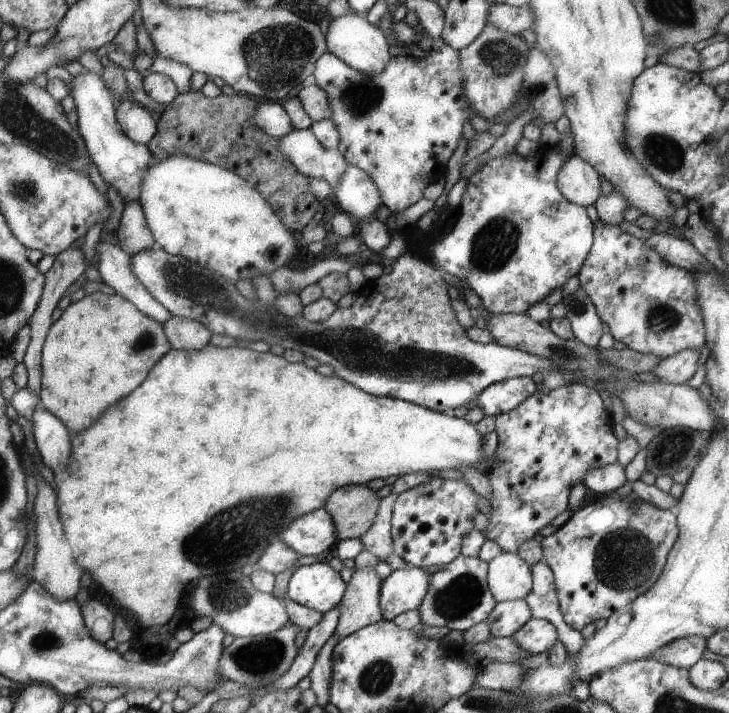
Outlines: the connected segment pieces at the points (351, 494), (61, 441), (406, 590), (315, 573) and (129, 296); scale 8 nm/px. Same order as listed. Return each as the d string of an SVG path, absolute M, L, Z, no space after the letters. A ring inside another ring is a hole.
M347 485L332 492L324 508L336 524L338 540L360 539L369 531L381 500L366 485Z
M39 406L32 414L36 447L43 464L54 473L66 466L70 457L71 437L68 428L46 408Z
M406 565L402 570L392 572L380 590L380 605L385 621L392 621L404 612L421 607L422 600L429 593L431 579L433 579L433 574L431 576L427 570L411 565Z
M326 557L296 569L288 582L286 598L324 615L339 606L347 588L340 574L329 566Z
M99 242L94 259L98 261L97 270L102 282L110 286L116 295L121 295L136 306L145 316L152 317L163 326L173 316L132 273L131 256L118 245Z

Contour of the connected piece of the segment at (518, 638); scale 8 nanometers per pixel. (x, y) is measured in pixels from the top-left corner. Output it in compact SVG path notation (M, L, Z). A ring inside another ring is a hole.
M531 619L510 638L530 655L546 652L560 640L556 626L543 619Z

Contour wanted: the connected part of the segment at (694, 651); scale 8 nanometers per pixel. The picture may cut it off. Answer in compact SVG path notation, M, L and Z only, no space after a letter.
M691 635L666 644L664 648L660 648L649 658L688 669L699 659L702 659L704 650L707 650L707 640L700 636Z

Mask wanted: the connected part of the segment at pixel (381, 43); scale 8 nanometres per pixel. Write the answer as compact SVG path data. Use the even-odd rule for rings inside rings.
M349 10L339 14L339 18L330 22L325 40L328 52L340 57L351 68L373 75L374 72L384 71L392 56L389 52L389 42L385 34L376 26L372 26L367 18Z

